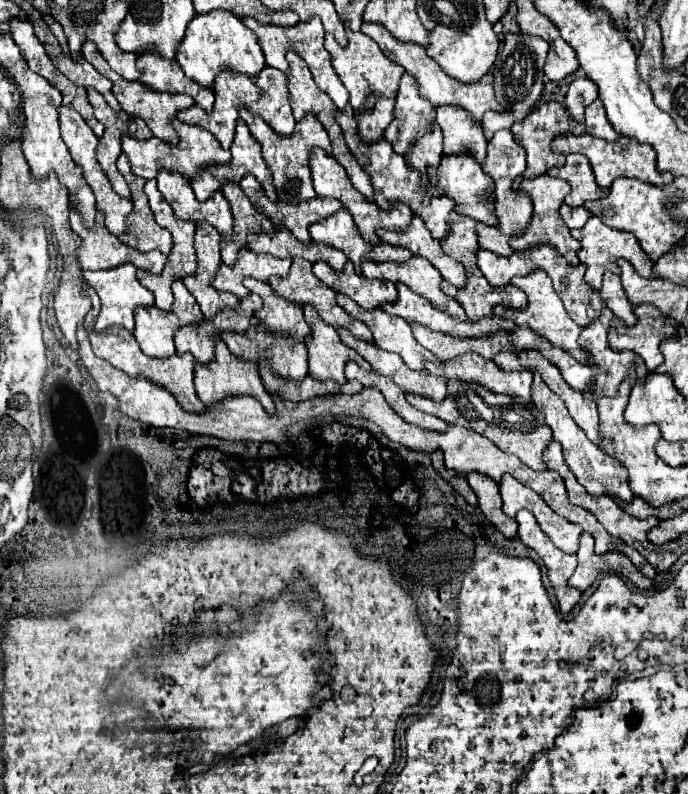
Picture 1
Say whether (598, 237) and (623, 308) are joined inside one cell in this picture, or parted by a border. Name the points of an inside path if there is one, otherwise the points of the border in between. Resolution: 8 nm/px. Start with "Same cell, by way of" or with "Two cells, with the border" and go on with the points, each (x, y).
Two cells, with the border (600, 291), (600, 289), (602, 288), (602, 281), (605, 272), (611, 271), (615, 274), (619, 274)

